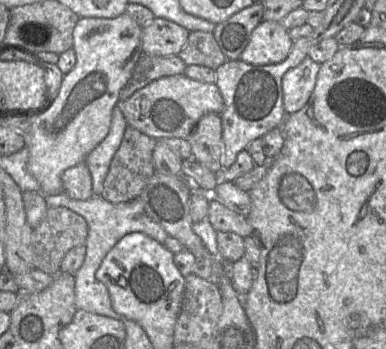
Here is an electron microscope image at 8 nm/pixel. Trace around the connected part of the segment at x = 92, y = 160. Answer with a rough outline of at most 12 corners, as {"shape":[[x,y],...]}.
{"shape":[[120,105],[109,133],[85,159],[93,195],[101,195],[128,124]]}

